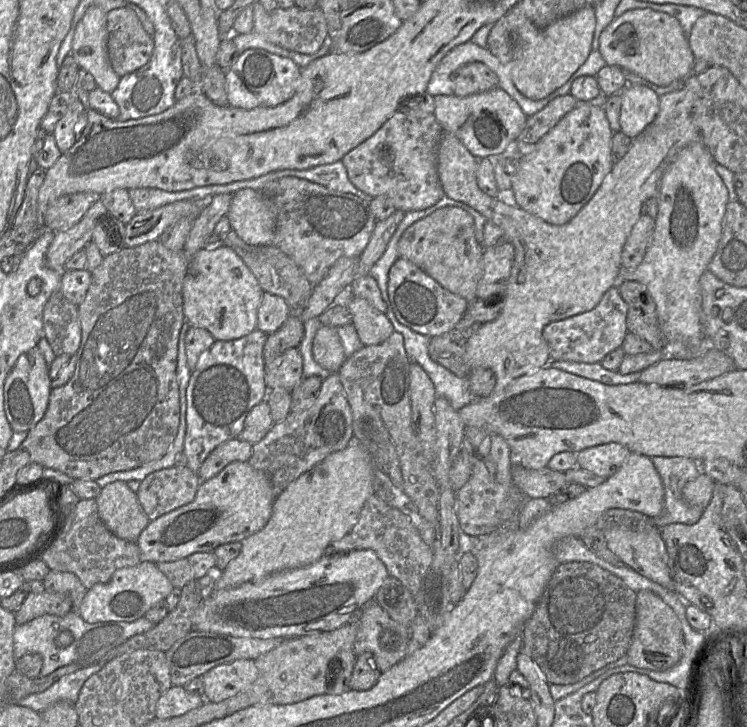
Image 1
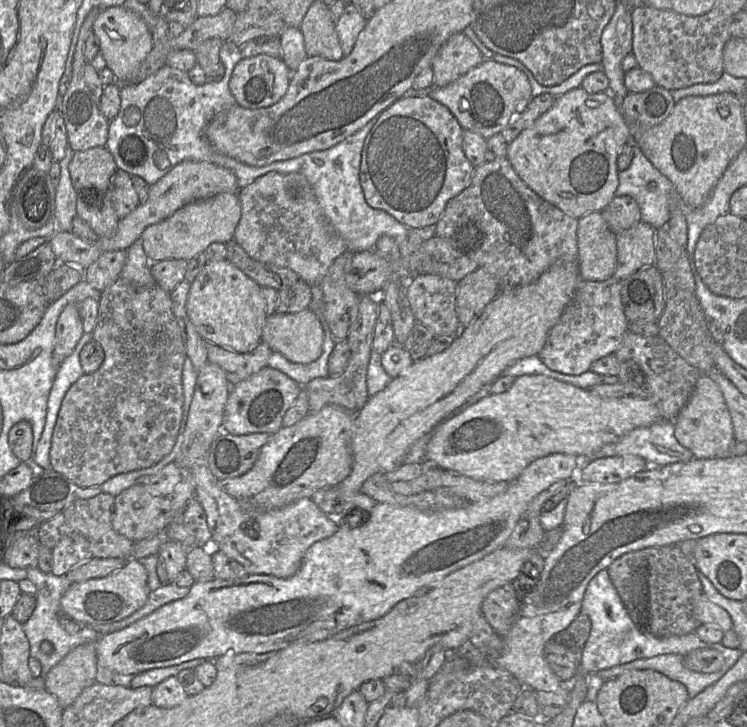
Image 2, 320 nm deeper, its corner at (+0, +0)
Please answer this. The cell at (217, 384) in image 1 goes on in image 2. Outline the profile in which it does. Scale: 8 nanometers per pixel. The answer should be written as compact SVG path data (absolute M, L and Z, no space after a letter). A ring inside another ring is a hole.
M208 455L197 459L185 473L193 481L195 497L206 513L212 547L239 562L248 574L268 574L279 578L293 576L300 568L307 550L315 542L335 534L341 525L334 518L328 517L311 498L301 498L279 509L256 509L245 505L220 488L218 479L209 468Z

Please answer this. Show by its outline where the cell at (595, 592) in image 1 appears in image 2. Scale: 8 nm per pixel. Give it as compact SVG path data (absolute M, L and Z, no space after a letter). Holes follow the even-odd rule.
M580 612L567 628L553 635L546 643L545 659L561 681L571 683L579 672L582 650L591 625L590 617Z

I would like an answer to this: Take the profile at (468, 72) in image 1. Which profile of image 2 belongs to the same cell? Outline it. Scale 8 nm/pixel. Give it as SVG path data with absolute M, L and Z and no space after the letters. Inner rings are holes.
M463 32L453 34L432 61L433 86L448 85L484 59L481 51Z

